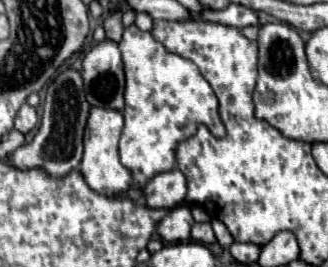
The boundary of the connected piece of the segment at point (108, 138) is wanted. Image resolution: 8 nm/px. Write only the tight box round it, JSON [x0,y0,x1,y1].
[81,108,131,196]

